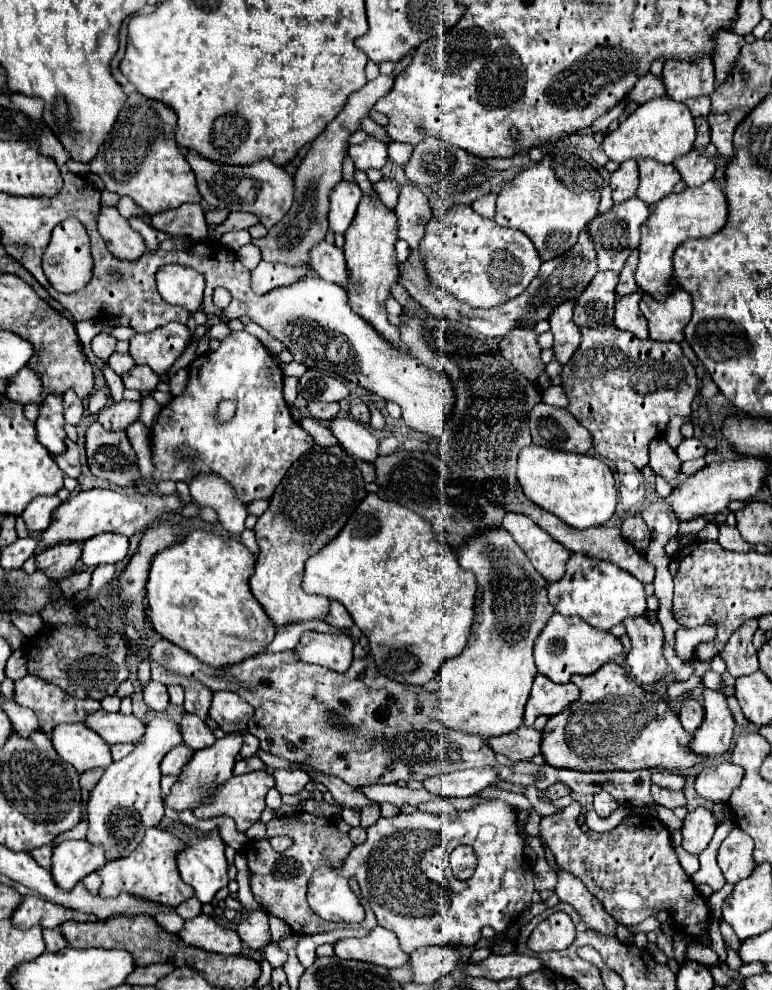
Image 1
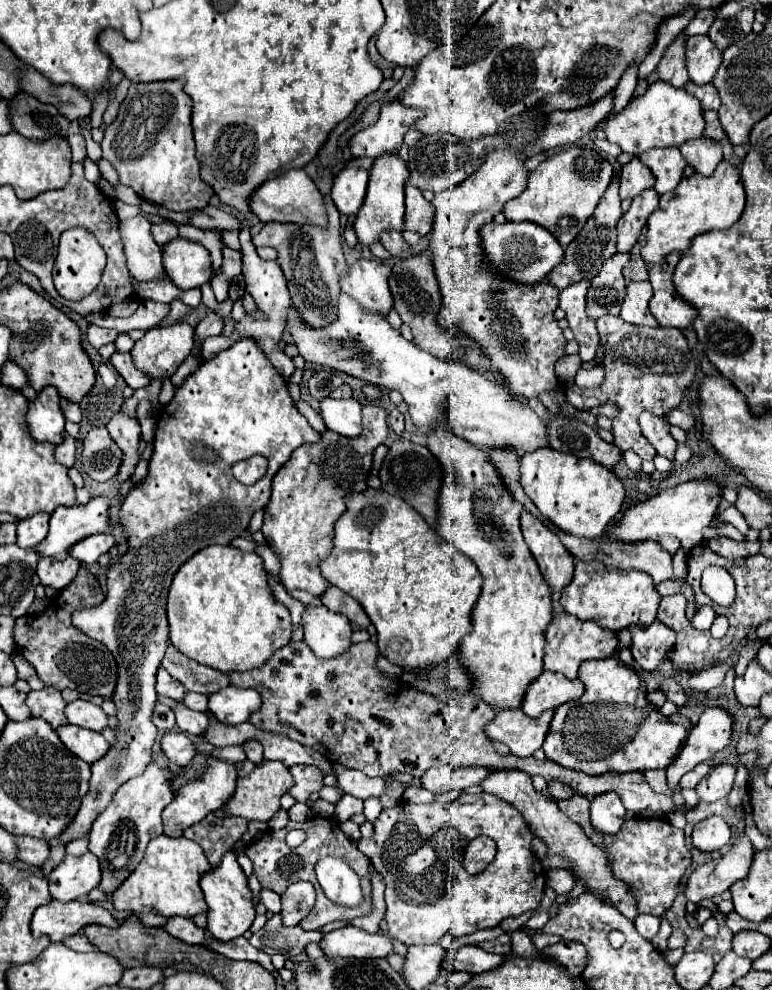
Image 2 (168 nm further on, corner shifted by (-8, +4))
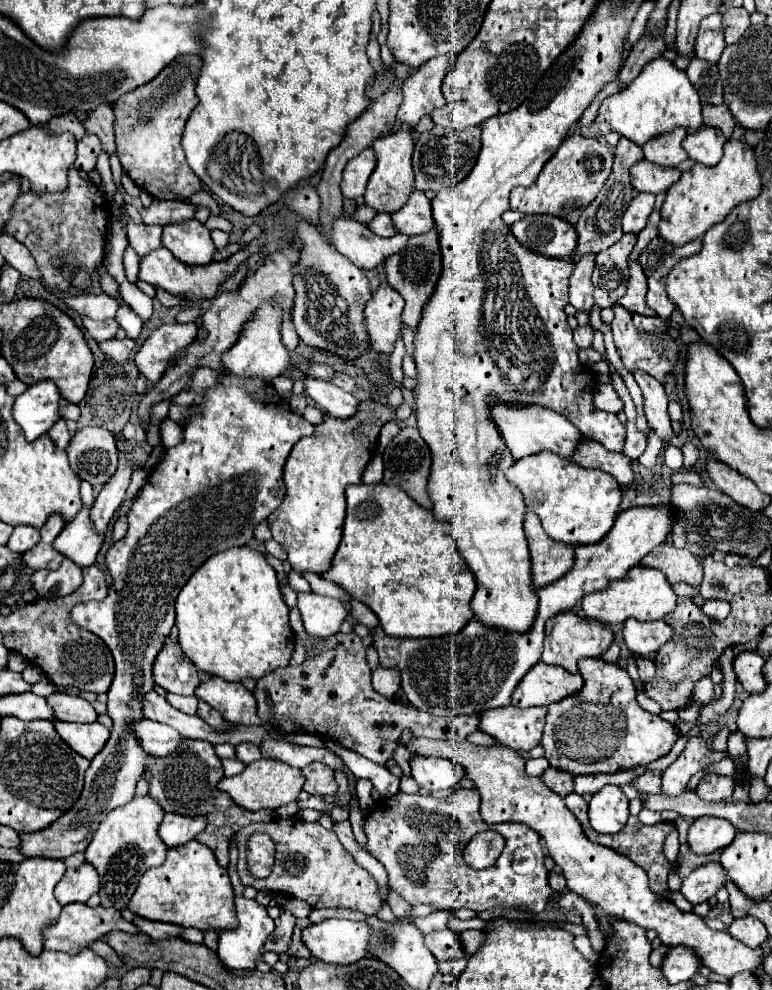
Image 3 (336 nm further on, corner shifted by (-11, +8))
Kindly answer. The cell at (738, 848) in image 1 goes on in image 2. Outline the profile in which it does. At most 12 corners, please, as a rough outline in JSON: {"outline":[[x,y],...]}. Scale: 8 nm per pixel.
{"outline":[[739,836],[717,864],[697,866],[685,886],[699,904],[747,876],[753,846]]}

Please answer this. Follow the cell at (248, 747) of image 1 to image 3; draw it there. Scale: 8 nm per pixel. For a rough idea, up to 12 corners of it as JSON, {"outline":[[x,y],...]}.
{"outline":[[246,742],[236,746],[236,758],[244,764],[262,756],[256,744]]}

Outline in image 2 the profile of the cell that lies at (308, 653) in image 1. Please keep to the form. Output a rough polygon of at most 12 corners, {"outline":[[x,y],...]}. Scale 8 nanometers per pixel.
{"outline":[[305,606],[303,632],[319,658],[343,654],[351,624],[325,606]]}

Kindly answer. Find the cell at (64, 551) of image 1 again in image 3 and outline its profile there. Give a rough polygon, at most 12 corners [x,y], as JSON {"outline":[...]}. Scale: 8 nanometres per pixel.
{"outline":[[68,558],[56,570],[32,576],[40,598],[58,598],[82,584]]}

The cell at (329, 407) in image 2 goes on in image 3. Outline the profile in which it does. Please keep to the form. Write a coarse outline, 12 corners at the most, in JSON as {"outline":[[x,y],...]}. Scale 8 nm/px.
{"outline":[[306,378],[306,394],[332,418],[356,416],[360,400]]}

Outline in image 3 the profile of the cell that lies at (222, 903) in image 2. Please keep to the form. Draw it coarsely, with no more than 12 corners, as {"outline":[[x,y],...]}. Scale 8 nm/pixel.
{"outline":[[234,898],[238,926],[218,932],[228,968],[254,968],[274,920],[256,900]]}

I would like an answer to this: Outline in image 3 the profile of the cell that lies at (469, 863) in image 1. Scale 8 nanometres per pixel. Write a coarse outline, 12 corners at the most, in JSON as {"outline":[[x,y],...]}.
{"outline":[[486,830],[464,850],[468,866],[492,866],[504,848],[502,834]]}

